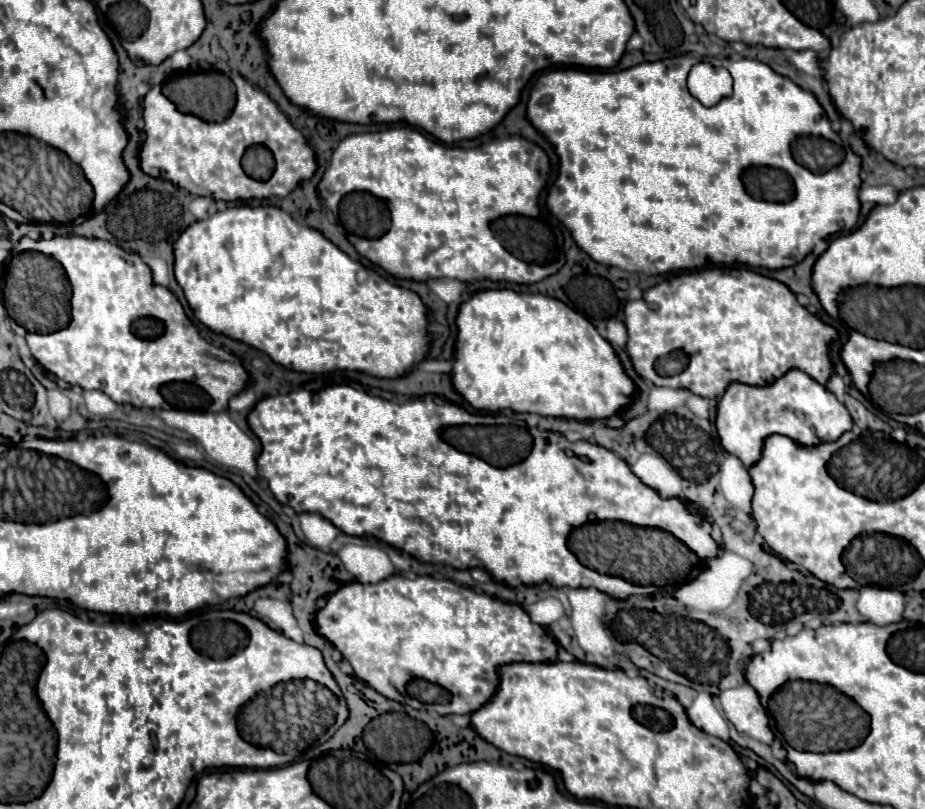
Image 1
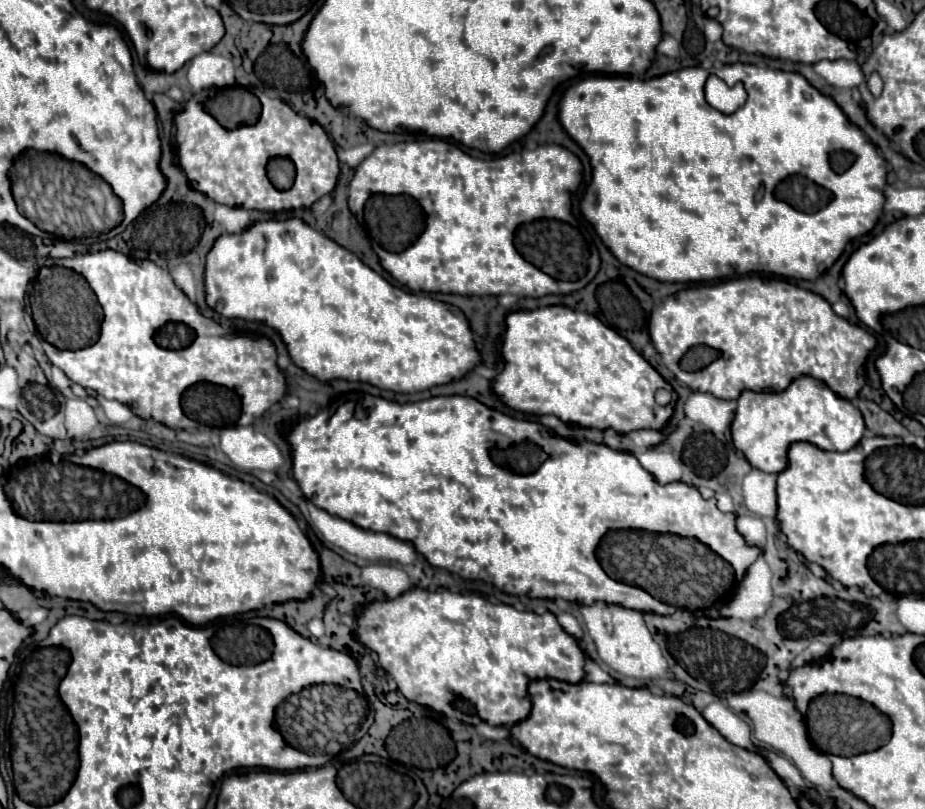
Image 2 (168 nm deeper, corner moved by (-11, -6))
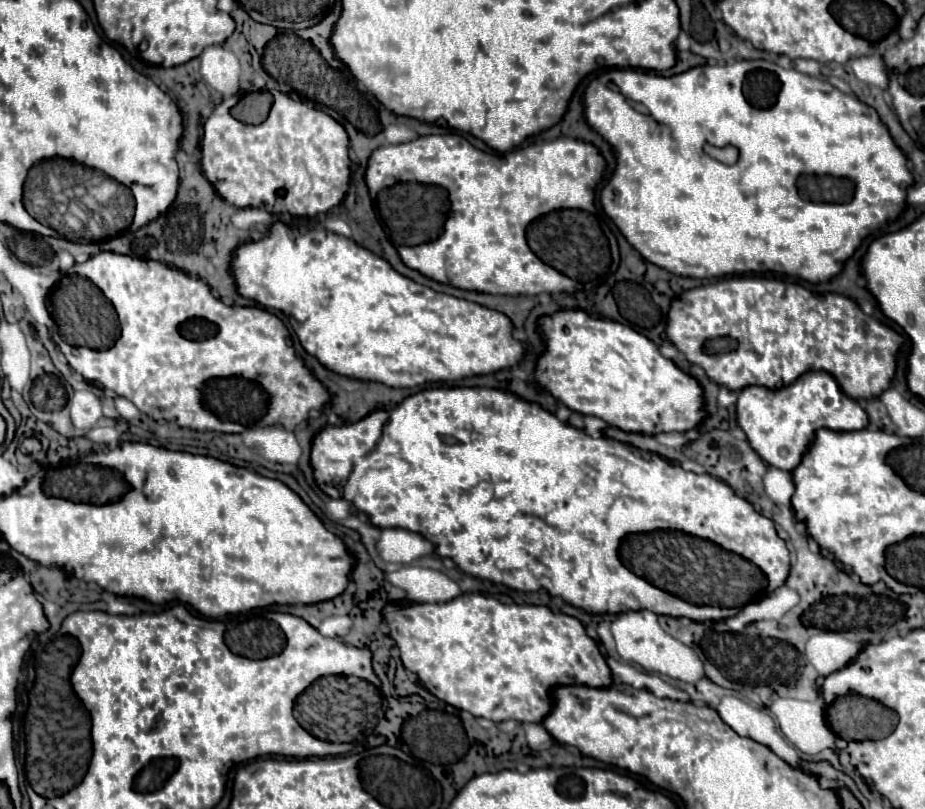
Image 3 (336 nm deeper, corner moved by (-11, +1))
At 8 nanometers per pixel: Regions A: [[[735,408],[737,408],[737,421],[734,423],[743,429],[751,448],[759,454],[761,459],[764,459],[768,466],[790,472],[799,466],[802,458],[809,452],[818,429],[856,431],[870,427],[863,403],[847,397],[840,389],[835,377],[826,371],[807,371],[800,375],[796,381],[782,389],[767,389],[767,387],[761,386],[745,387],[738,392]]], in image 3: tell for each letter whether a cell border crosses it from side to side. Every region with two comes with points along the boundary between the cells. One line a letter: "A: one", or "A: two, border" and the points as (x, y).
A: one

